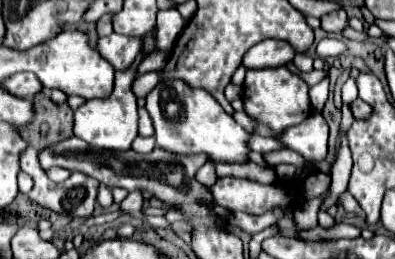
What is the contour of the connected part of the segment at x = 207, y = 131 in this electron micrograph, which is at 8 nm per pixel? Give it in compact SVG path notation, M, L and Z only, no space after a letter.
M172 79L166 85L164 83L158 85L156 91L148 93L146 111L154 121L156 145L162 149L168 149L170 153L204 153L212 163L248 163L250 161L248 159L250 133L242 125L238 125L230 115L226 115L224 109L216 103L216 99L204 89L190 89L184 81Z

